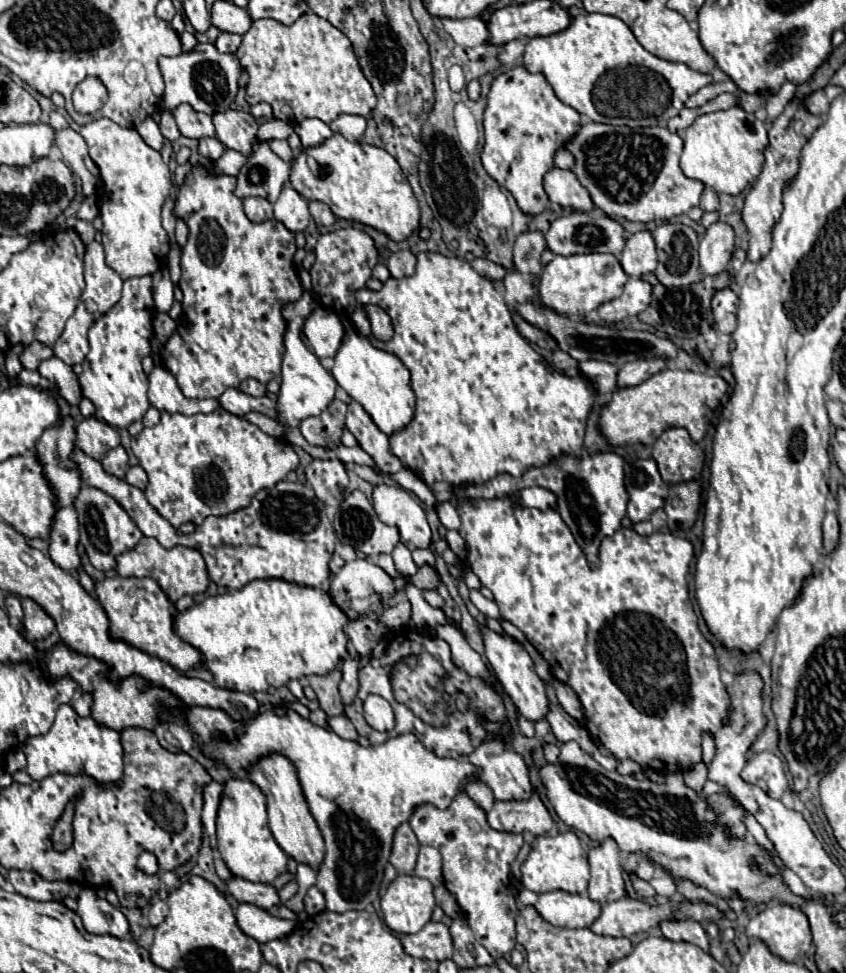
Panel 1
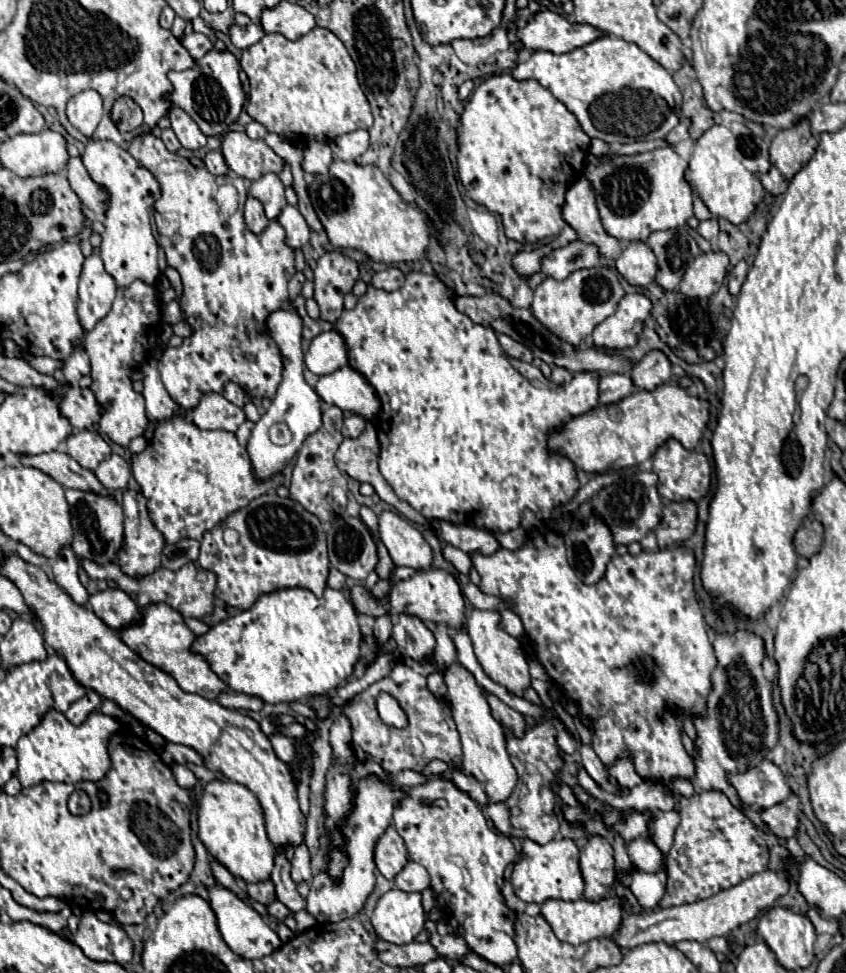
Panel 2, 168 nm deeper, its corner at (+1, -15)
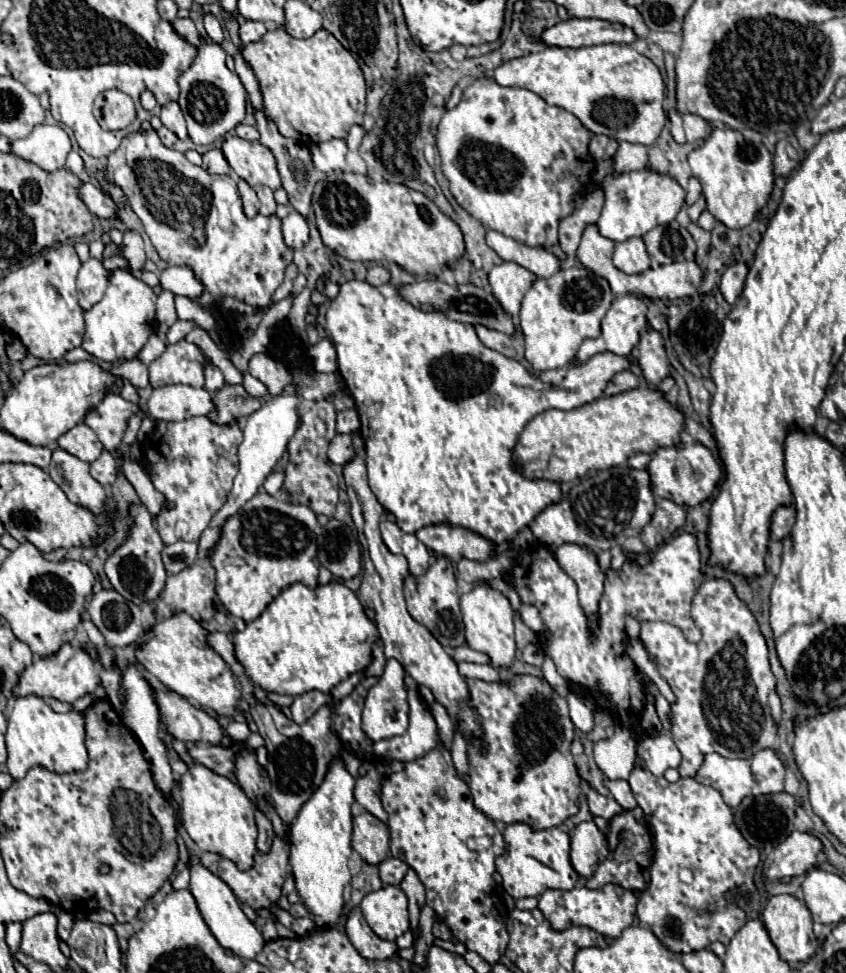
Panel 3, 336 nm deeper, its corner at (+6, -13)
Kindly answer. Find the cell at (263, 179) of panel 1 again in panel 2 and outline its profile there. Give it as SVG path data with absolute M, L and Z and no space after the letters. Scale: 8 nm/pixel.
M265 174L263 178L251 182L251 188L249 188L249 196L261 200L263 208L265 208L265 216L269 220L275 220L281 210L287 206L285 202L285 188L279 180L277 174Z

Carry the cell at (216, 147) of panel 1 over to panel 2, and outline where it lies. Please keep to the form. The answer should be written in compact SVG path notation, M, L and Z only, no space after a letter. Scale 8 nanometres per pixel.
M219 150L217 152L209 152L203 162L205 162L205 168L211 174L227 174L229 172L229 166L227 166L227 162L225 162L225 158L223 158L223 154Z

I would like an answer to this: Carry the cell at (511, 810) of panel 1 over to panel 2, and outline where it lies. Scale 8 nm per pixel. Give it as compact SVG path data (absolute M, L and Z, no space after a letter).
M539 720L535 726L527 728L525 734L519 738L511 730L505 730L507 738L507 754L511 764L517 770L517 786L513 794L503 802L489 802L485 806L485 816L491 818L493 826L501 834L529 838L537 844L547 844L559 832L557 812L555 812L555 778L561 772L563 758L557 746L557 730L549 720Z

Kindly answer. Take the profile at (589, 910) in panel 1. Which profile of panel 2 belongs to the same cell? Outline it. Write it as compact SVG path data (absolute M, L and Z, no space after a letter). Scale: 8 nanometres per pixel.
M609 896L609 898L601 898L597 902L587 900L587 898L579 898L573 902L565 902L565 900L545 900L541 904L541 914L547 918L549 926L553 928L555 936L563 942L569 944L583 944L587 940L593 938L613 938L615 932L619 930L623 916L625 916L625 902L619 896Z

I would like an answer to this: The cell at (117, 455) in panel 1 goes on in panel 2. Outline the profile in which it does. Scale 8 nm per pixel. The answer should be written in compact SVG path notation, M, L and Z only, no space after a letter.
M111 454L109 460L103 460L97 466L95 476L107 490L127 488L127 482L131 478L131 468L119 454Z

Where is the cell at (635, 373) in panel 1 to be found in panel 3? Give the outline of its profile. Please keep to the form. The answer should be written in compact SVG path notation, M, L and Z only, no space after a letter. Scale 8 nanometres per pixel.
M644 330L638 344L638 364L650 386L658 386L668 376L668 356L664 340L656 330Z

